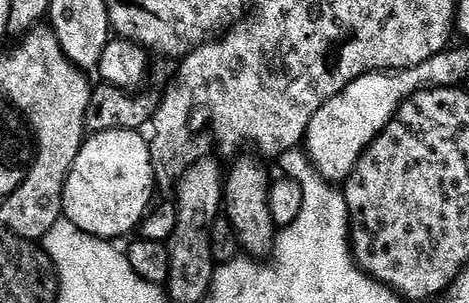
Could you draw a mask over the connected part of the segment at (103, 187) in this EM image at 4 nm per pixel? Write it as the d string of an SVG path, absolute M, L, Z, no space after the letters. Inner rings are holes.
M112 130L86 138L66 177L64 218L88 234L110 241L138 228L147 215L145 206L153 199L155 170L150 144L141 134L140 130Z

